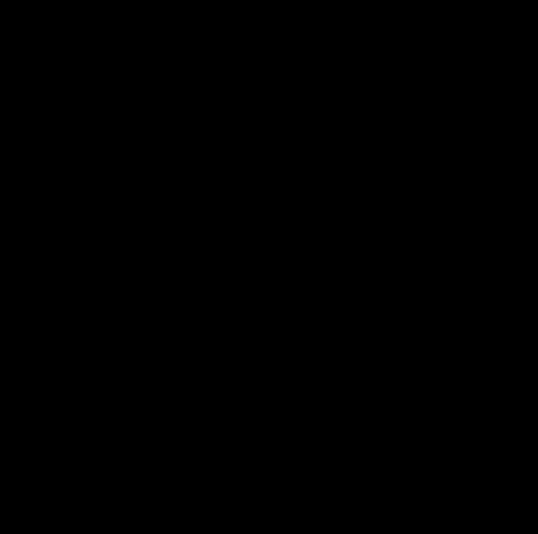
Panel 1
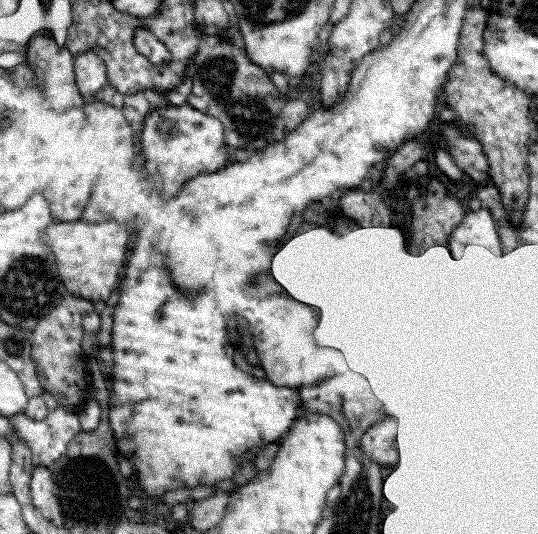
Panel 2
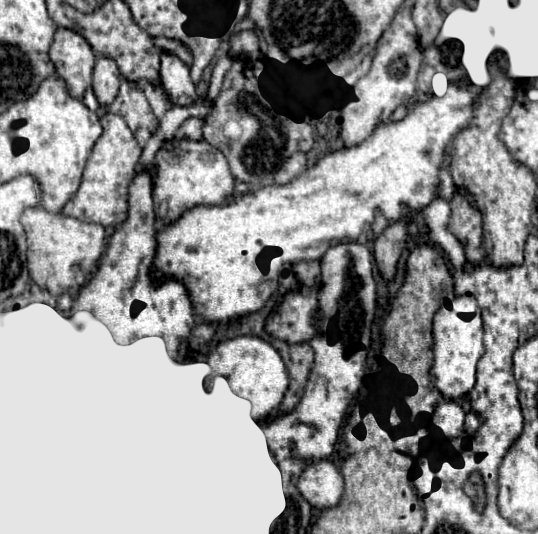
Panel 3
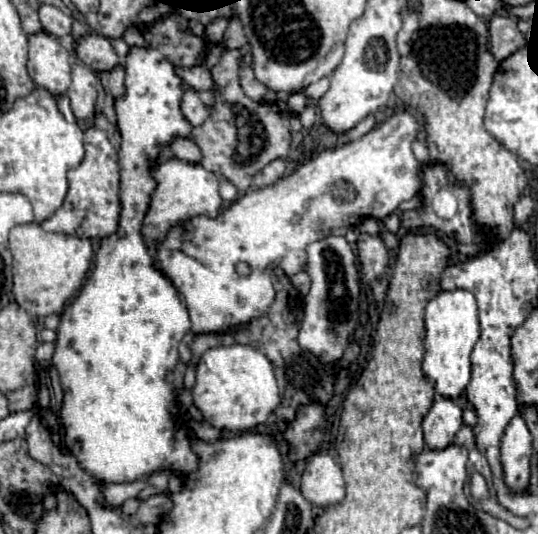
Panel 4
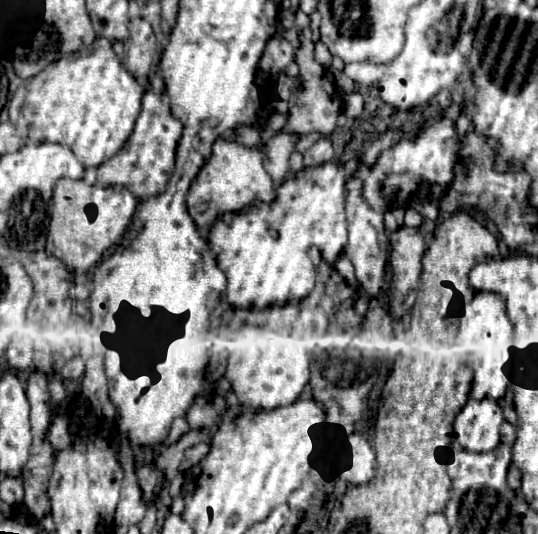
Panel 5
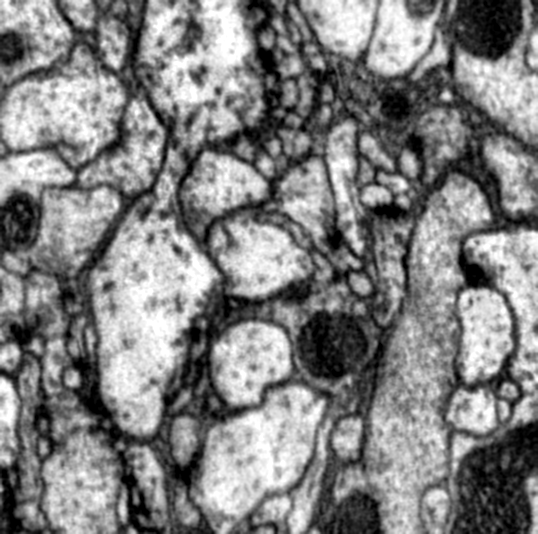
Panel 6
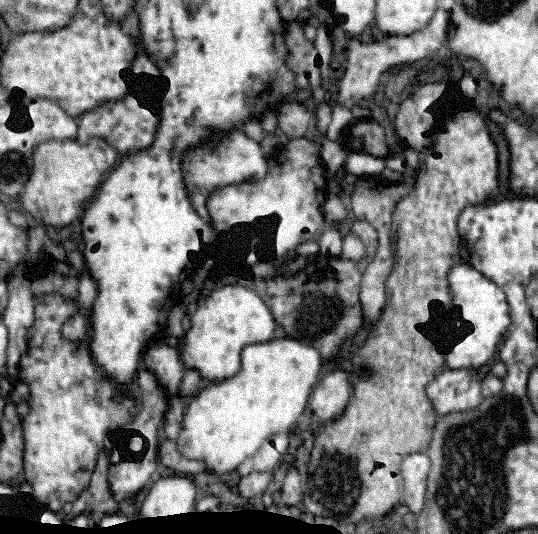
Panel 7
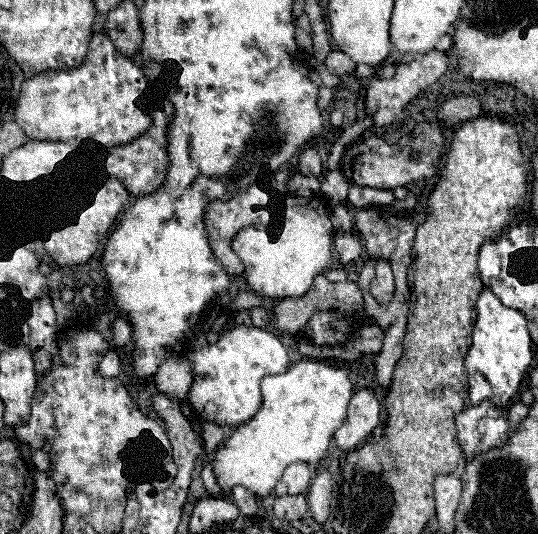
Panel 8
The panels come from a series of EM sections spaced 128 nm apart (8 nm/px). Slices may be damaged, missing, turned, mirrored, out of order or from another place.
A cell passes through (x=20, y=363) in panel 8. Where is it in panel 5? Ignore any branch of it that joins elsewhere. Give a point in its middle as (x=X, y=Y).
(x=7, y=400)

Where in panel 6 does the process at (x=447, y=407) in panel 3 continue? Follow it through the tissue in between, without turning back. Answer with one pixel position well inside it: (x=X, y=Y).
(x=470, y=410)

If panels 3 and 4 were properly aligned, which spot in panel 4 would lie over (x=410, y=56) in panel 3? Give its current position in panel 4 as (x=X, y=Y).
(x=384, y=52)

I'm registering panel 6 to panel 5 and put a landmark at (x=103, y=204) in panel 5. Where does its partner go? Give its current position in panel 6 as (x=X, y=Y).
(x=91, y=209)

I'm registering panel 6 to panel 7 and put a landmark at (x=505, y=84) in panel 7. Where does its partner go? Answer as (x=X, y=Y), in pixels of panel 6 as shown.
(x=507, y=110)

